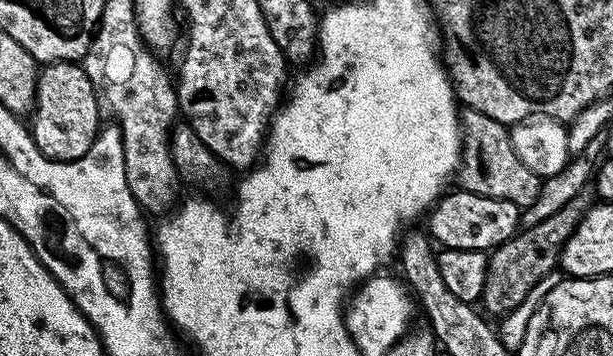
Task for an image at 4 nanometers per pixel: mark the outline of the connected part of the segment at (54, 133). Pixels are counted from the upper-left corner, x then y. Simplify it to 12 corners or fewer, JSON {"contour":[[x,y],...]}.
{"contour":[[77,62],[39,70],[28,130],[44,157],[92,149],[100,112]]}

